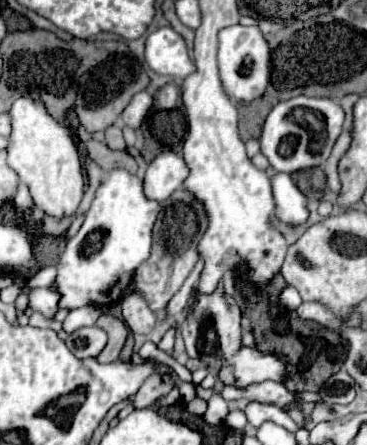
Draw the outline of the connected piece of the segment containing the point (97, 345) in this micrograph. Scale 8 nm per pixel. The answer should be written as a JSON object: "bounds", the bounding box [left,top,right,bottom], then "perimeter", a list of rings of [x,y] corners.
{"bounds":[67,326,107,358],"perimeter":[[[99,326],[79,328],[69,334],[67,346],[77,358],[89,358],[89,356],[97,358],[107,346],[107,332],[101,330]]]}

